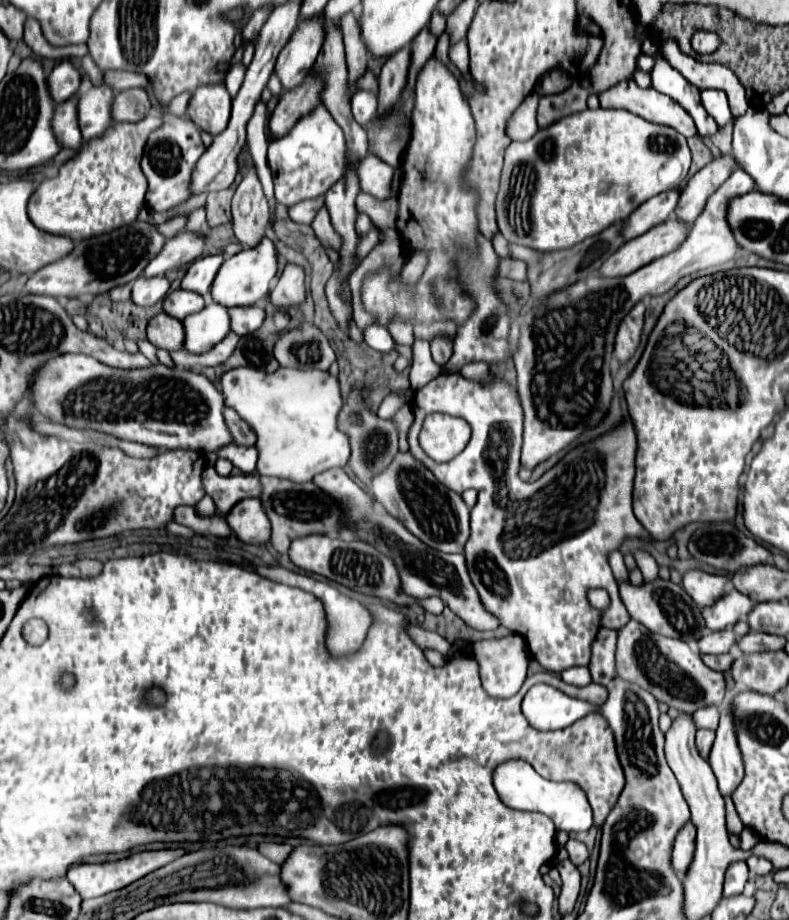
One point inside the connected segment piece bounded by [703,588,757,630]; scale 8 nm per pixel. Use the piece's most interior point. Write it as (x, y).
(730, 609)

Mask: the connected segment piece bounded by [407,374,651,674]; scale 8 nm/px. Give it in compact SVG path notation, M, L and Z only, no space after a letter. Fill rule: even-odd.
M439 374L439 378L433 378L427 386L419 388L413 396L413 402L411 402L411 408L413 408L413 424L407 432L407 442L409 442L409 448L411 448L411 454L415 454L415 458L419 458L419 462L423 462L423 466L427 466L435 478L439 478L439 482L443 482L443 486L447 484L463 484L463 490L467 488L475 488L479 492L479 500L471 512L471 536L469 536L469 542L465 546L465 558L467 558L467 568L469 568L469 574L471 574L471 580L485 604L485 608L499 616L501 618L501 624L509 630L513 630L515 634L521 634L533 654L533 658L547 670L551 672L563 672L567 668L573 668L573 666L587 666L589 664L589 658L591 658L591 644L595 639L600 627L601 627L601 615L602 612L593 608L587 600L587 592L591 588L605 588L609 592L609 596L617 596L617 612L623 612L623 624L627 624L631 620L631 616L627 614L627 608L623 606L623 600L619 598L619 586L617 582L613 580L613 574L611 574L611 568L609 568L609 554L619 550L623 540L625 538L643 538L643 540L651 540L651 534L641 526L641 522L635 518L633 514L633 506L631 506L631 490L633 490L633 476L635 476L635 450L637 450L637 436L635 436L635 426L631 422L631 418L625 418L617 428L585 442L585 444L579 444L575 448L571 448L551 470L547 470L537 482L529 484L529 482L523 482L519 480L517 472L519 472L519 454L521 454L521 434L523 434L523 408L521 408L521 402L519 402L519 394L517 394L517 388L507 384L505 380L501 380L499 376L491 376L491 382L489 384L483 384L483 382L477 382L477 380L469 380L469 378L463 378L461 374ZM433 412L445 412L445 414L451 414L451 416L459 416L459 418L465 418L471 428L473 428L473 440L467 444L467 448L457 456L453 458L451 462L445 462L445 464L437 464L433 462L419 446L417 442L417 434L421 430L421 424L425 420L427 414L433 414Z

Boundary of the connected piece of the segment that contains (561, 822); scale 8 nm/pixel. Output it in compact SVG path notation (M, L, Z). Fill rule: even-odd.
M503 762L495 768L493 784L495 784L499 798L509 808L543 812L555 822L557 830L583 832L583 830L589 830L593 826L593 814L591 814L591 806L587 802L587 796L583 794L583 788L575 782L551 782L551 780L545 780L543 776L539 776L533 768L509 770L507 762Z

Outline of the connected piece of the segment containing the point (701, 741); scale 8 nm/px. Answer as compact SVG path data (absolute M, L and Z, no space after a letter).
M697 730L695 744L697 744L699 754L701 754L705 760L709 758L709 750L711 750L711 746L713 746L713 740L715 740L715 732L711 732L711 730Z

